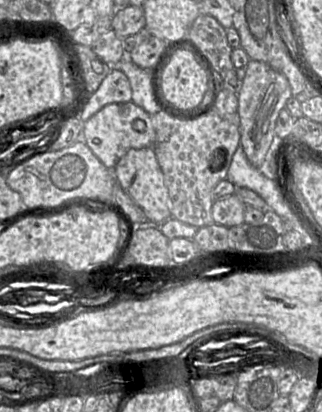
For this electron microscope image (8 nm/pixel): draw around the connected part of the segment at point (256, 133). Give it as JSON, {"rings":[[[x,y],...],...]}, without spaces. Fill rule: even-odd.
{"rings":[[[249,60],[242,87],[238,93],[238,116],[240,145],[248,161],[259,168],[267,152],[276,139],[275,125],[280,111],[286,107],[286,102],[292,97],[292,91],[287,78],[262,61]]]}

